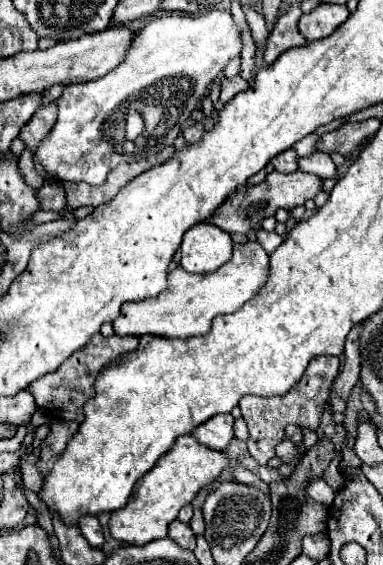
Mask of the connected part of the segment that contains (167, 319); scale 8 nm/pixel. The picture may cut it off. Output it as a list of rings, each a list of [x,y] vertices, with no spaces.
[[[258,242],[236,244],[232,260],[210,272],[208,276],[192,276],[176,266],[168,272],[168,288],[154,298],[142,302],[128,302],[122,306],[120,316],[114,320],[118,336],[164,336],[164,338],[190,338],[206,334],[218,314],[230,314],[242,308],[268,278],[268,254]]]

